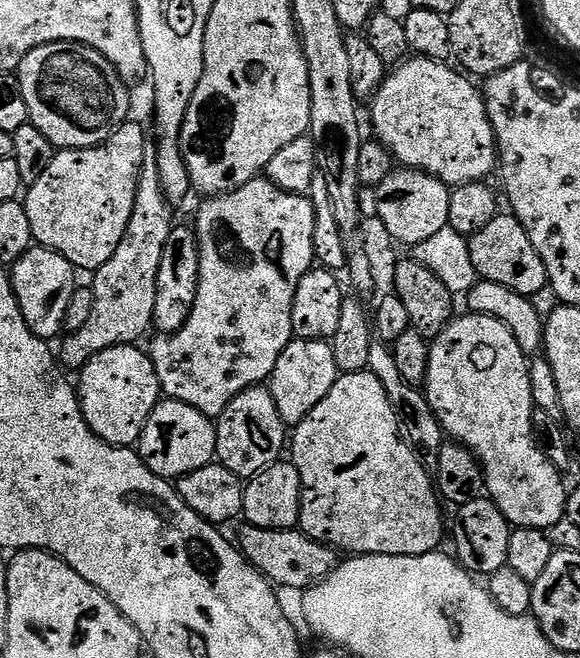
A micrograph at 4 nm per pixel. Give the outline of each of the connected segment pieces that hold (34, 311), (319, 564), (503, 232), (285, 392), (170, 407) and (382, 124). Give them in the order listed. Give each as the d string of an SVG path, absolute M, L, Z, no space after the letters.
M33 246L18 262L11 265L10 275L12 289L18 298L18 306L22 310L22 318L26 318L26 326L34 330L43 340L51 341L52 336L64 332L64 319L66 310L70 307L70 298L77 290L77 269L73 268L62 254L49 248Z
M245 523L243 527L244 529L240 532L240 540L238 539L240 551L277 589L310 589L322 583L336 568L338 563L336 549L310 538L304 532L290 528L266 530L249 523Z
M497 214L490 226L485 226L478 230L478 234L470 237L468 246L470 259L479 279L498 282L498 286L506 286L529 298L548 286L546 266L542 266L542 258L538 258L538 250L534 250L528 231L520 225L515 216Z
M293 340L278 358L270 377L270 391L274 398L274 406L278 406L278 414L284 419L285 425L300 424L330 394L337 378L334 350L326 340Z
M161 399L140 434L138 451L148 469L169 482L175 482L194 470L202 470L202 466L216 460L213 417L194 410L194 406L186 406L186 402Z
M423 58L405 59L385 75L382 86L370 101L375 139L387 146L403 167L436 176L446 185L487 181L487 176L491 172L493 175L498 168L496 135L486 114L483 91L471 83L475 84L451 63Z

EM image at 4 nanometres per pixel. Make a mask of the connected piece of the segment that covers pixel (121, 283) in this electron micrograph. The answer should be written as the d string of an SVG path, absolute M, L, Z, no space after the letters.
M145 147L130 226L126 226L126 234L118 250L114 250L110 262L96 269L91 277L94 306L90 310L90 318L82 330L67 337L64 349L58 352L65 369L79 370L86 362L90 362L90 358L94 358L94 354L102 354L102 350L110 350L119 344L136 344L147 332L153 331L154 298L158 294L158 266L162 262L162 246L166 246L166 238L170 238L174 227L171 207L173 205L168 195L162 190L156 149Z

